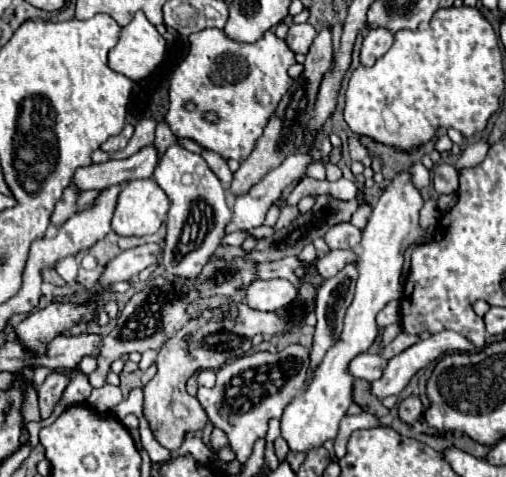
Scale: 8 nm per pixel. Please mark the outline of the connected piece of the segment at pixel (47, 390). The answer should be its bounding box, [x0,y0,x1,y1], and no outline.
[38,372,68,418]

